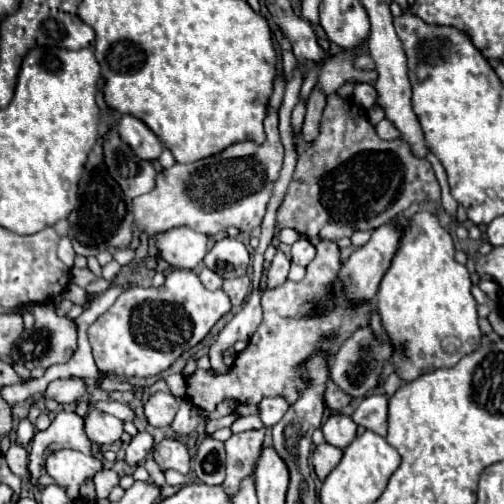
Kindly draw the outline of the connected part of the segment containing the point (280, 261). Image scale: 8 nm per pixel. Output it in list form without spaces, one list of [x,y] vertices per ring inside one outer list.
[[[277,252],[271,262],[271,268],[267,272],[267,288],[275,288],[275,286],[283,284],[287,280],[289,268],[291,268],[291,260],[283,252]]]

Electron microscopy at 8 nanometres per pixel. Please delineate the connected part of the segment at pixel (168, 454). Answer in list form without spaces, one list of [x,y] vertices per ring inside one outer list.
[[[161,440],[153,448],[153,460],[159,464],[159,468],[165,470],[177,470],[181,474],[189,472],[189,452],[187,446],[177,440]]]

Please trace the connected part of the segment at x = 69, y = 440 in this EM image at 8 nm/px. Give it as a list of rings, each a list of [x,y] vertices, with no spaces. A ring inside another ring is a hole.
[[[67,410],[59,412],[51,426],[43,432],[37,432],[29,444],[29,472],[33,484],[37,484],[37,478],[45,474],[47,456],[63,448],[91,454],[91,442],[83,430],[83,418]]]

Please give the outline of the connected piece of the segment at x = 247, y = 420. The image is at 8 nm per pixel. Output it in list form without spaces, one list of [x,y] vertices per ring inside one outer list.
[[[243,416],[243,418],[237,418],[235,424],[231,426],[233,433],[243,432],[245,430],[251,430],[251,428],[261,428],[261,420],[257,416]]]

